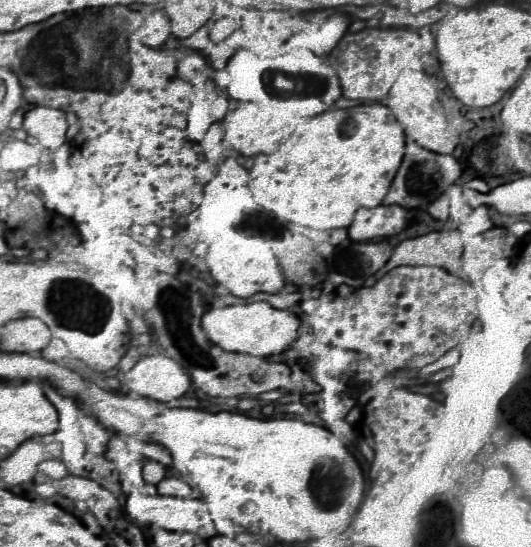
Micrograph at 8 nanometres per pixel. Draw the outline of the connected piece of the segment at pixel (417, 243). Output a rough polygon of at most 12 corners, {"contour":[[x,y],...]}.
{"contour":[[433,231],[399,243],[383,273],[431,265],[461,275],[459,231]]}

